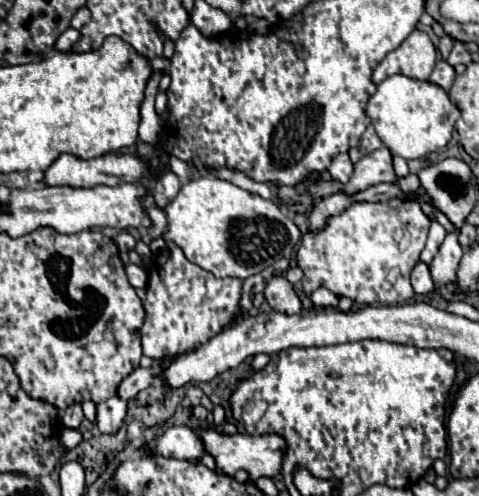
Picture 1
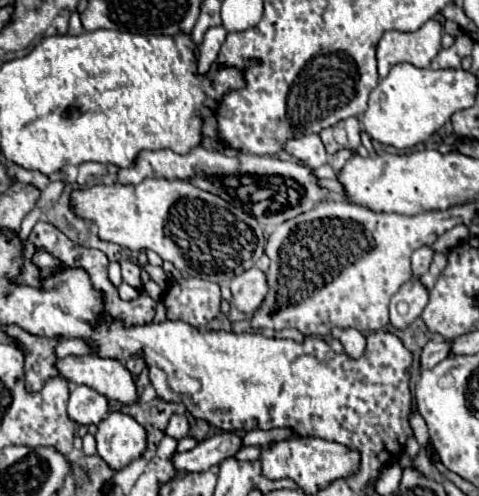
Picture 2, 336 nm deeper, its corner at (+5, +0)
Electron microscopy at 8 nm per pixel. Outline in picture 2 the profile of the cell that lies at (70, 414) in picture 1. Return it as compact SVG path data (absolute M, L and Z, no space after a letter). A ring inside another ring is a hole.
M86 385L72 387L68 401L68 417L80 425L98 425L108 417L108 399Z

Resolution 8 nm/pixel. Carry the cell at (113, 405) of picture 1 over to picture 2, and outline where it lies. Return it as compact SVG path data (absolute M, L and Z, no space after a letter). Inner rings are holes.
M116 411L98 423L96 445L98 455L118 471L142 457L146 449L146 431L134 417Z

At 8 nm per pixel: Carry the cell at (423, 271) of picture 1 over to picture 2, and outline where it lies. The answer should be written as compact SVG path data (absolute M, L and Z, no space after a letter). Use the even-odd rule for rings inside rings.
M420 247L420 249L414 251L414 255L412 255L412 271L414 271L414 277L422 277L428 271L428 267L432 263L432 257L434 257L432 247Z

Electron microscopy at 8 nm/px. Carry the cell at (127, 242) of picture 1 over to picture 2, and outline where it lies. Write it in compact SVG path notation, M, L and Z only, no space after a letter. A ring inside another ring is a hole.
M122 261L120 263L122 265L122 279L130 285L130 287L134 287L134 289L142 289L142 281L140 281L140 267L136 265L136 263L132 263L132 261Z

